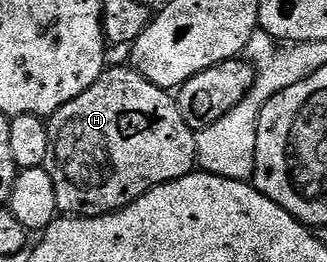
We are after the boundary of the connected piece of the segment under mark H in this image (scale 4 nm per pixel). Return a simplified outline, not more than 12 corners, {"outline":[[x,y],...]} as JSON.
{"outline":[[106,67],[47,123],[58,213],[190,175],[176,99]]}

